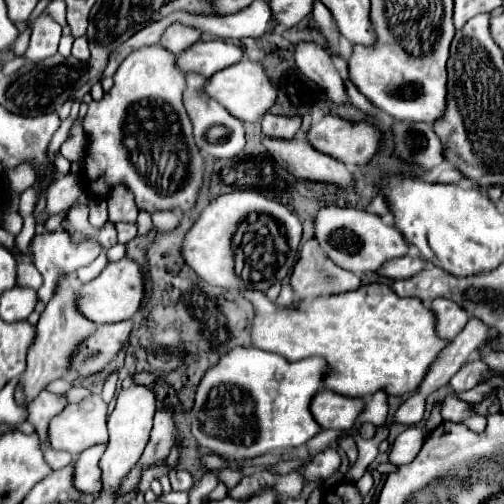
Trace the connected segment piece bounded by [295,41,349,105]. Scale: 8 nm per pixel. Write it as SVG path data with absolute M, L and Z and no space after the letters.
M309 41L297 43L295 45L295 61L297 61L297 67L311 81L315 81L319 87L325 89L329 101L333 101L335 105L349 101L345 83L343 83L339 71L335 69L331 55L321 45L309 43Z

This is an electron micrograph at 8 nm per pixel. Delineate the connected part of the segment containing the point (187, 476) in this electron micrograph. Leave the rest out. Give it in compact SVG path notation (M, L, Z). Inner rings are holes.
M175 469L169 473L169 479L171 479L171 487L173 491L189 491L193 487L193 477L189 471L185 469Z

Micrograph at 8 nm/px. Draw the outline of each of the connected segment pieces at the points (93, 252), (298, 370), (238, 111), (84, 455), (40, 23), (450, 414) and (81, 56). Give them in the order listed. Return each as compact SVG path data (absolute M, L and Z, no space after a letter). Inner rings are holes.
M65 231L35 235L29 249L33 253L35 267L43 277L43 285L37 295L45 303L55 291L59 275L71 275L79 267L89 265L101 253L101 245L97 241L79 241L75 245Z
M235 347L205 373L197 389L193 411L189 413L191 431L201 447L217 451L227 461L253 459L265 453L279 453L305 445L321 431L319 423L315 423L309 411L309 405L313 401L313 395L323 389L327 371L327 361L321 357L309 357L291 363L277 353L267 353L255 347Z
M243 59L235 65L219 71L217 75L209 77L205 91L209 97L217 99L231 115L235 115L241 121L249 121L249 123L259 121L259 117L263 113L267 113L271 109L271 105L275 105L275 87L271 87L271 81L267 79L263 65L249 61L249 59Z
M93 445L87 451L81 451L77 455L77 461L73 467L73 487L79 493L97 495L97 491L101 489L99 459L103 451L105 451L105 445Z
M45 11L31 21L31 45L25 53L29 61L43 61L57 53L57 45L61 39L61 25L51 19Z
M449 393L447 399L445 399L445 403L443 403L443 407L441 407L441 417L443 417L443 421L459 423L461 419L473 415L473 413L469 411L469 407L471 407L469 403L463 403L463 401L459 401L453 393Z
M79 37L75 39L73 43L73 53L71 53L75 59L79 61L87 61L89 59L89 47L87 47L87 37Z

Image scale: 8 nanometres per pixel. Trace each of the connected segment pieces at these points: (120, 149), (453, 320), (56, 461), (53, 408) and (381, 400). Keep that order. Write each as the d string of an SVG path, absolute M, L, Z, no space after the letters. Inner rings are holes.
M161 43L133 51L117 69L113 87L101 101L91 101L83 119L89 137L81 181L93 199L107 199L117 185L133 191L135 203L147 213L195 207L201 185L205 159L193 141L191 121L183 107L185 75L177 67L177 57L165 51ZM151 155L163 157L163 179L151 177Z
M437 297L431 303L431 309L437 315L437 333L443 339L455 339L455 335L459 335L459 331L465 327L469 315L467 311L463 311L455 301L445 299L445 297Z
M41 447L41 449L45 453L47 463L53 469L63 469L63 467L67 467L67 465L73 463L73 455L69 451L55 451L55 449L45 449L45 447Z
M17 385L17 391L15 391L15 399L19 405L23 405L27 409L27 421L35 427L41 443L45 443L47 447L49 441L47 441L47 427L49 427L49 421L59 415L59 411L63 411L69 401L65 399L65 395L57 395L57 393L51 393L51 391L41 391L39 397L35 397L33 401L27 401L27 397L23 395L23 389L21 385Z
M377 391L377 395L369 397L365 403L367 403L367 407L365 407L363 415L357 418L354 427L360 430L363 423L371 423L375 427L385 425L385 421L387 421L387 395L383 391Z

